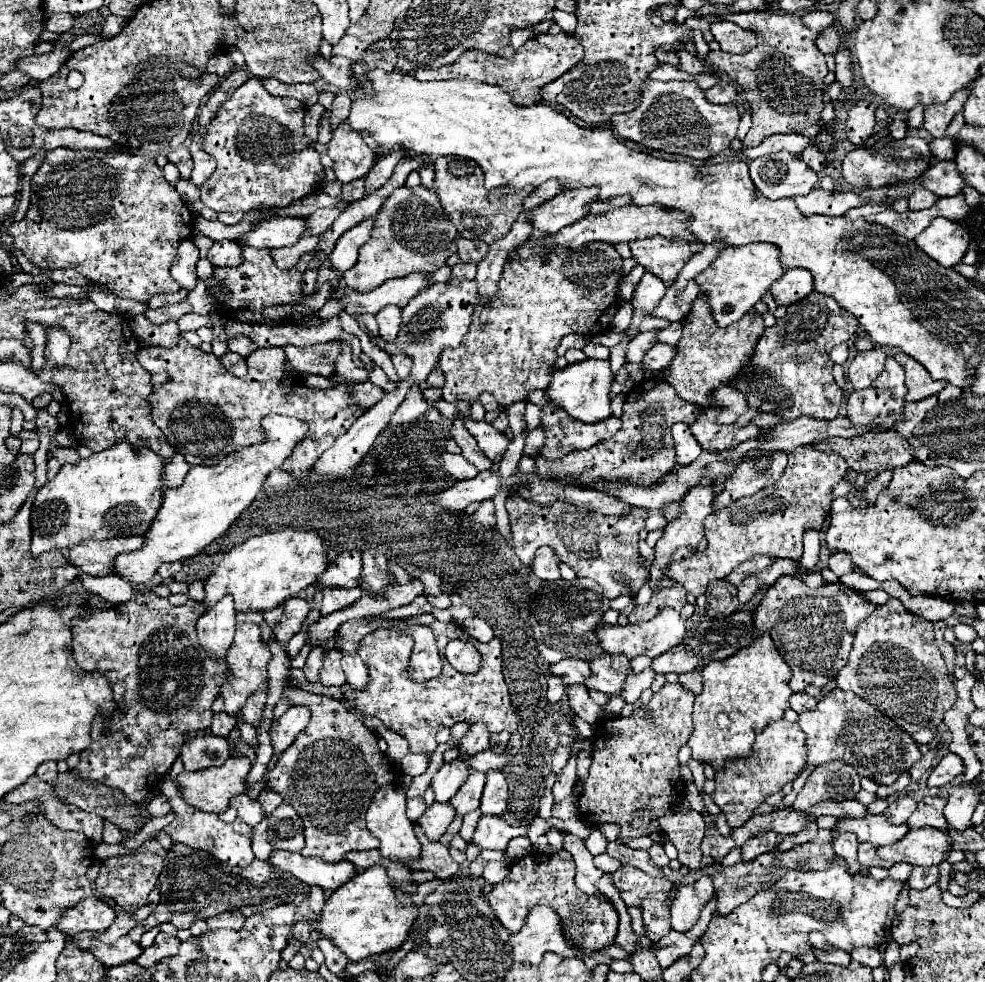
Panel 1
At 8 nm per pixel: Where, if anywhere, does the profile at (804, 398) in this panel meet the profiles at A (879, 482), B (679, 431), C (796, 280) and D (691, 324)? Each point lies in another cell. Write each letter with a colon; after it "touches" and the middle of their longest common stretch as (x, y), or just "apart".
A: apart
B: apart
C: touches (801, 298)
D: touches (751, 357)

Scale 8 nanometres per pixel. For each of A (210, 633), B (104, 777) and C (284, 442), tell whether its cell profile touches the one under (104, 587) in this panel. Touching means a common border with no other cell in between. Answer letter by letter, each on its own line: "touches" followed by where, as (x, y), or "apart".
A: apart
B: touches (126, 601)
C: touches (126, 579)

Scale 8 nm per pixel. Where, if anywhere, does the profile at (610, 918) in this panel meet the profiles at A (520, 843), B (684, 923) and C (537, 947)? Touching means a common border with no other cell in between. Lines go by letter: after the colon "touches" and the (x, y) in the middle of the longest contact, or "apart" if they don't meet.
A: touches (522, 857)
B: apart
C: touches (559, 923)

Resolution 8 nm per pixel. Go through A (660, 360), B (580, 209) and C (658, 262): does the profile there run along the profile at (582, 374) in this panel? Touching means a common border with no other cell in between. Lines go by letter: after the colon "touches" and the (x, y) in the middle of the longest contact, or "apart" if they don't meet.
A: apart
B: apart
C: apart

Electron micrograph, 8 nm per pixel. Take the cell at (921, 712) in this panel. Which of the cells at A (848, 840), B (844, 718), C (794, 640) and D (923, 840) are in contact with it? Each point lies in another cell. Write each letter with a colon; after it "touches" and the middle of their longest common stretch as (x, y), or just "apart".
A: apart
B: touches (898, 725)
C: touches (853, 640)
D: apart

